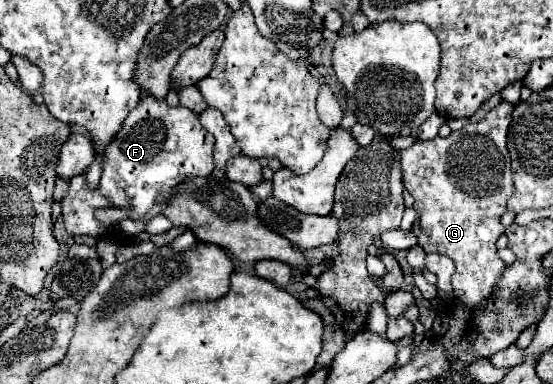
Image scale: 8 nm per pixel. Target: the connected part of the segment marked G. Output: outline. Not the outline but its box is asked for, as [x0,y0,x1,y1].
[399,102,515,312]

